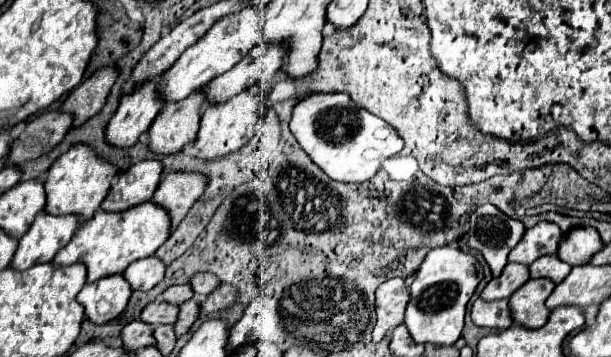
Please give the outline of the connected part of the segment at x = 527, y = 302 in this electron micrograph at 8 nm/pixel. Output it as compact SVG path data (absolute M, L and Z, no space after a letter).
M547 278L527 280L525 288L517 290L515 296L511 296L509 300L509 308L515 324L521 324L531 330L537 330L543 324L547 324L551 310L545 306L545 300L553 292L553 288L555 284Z

